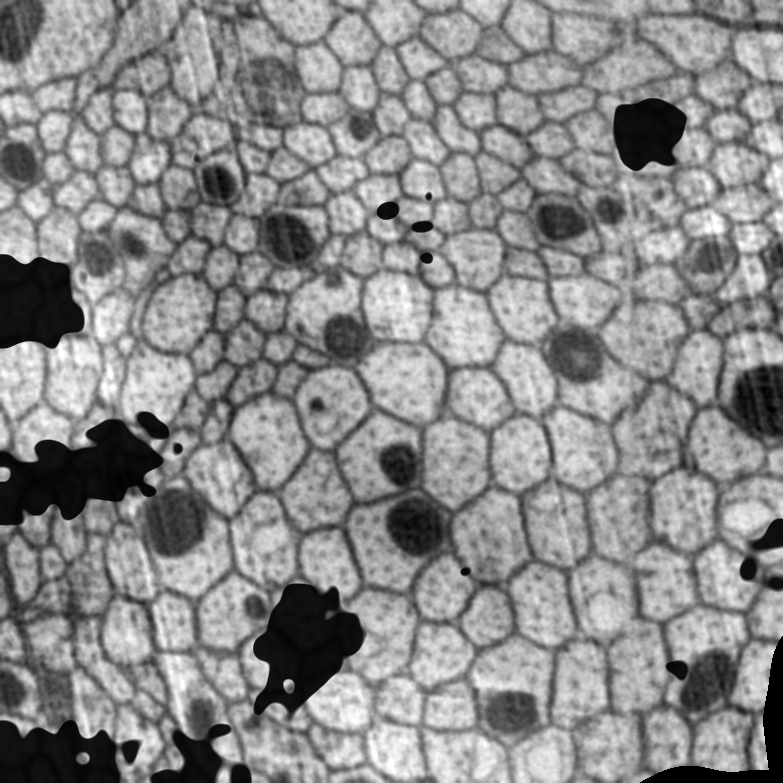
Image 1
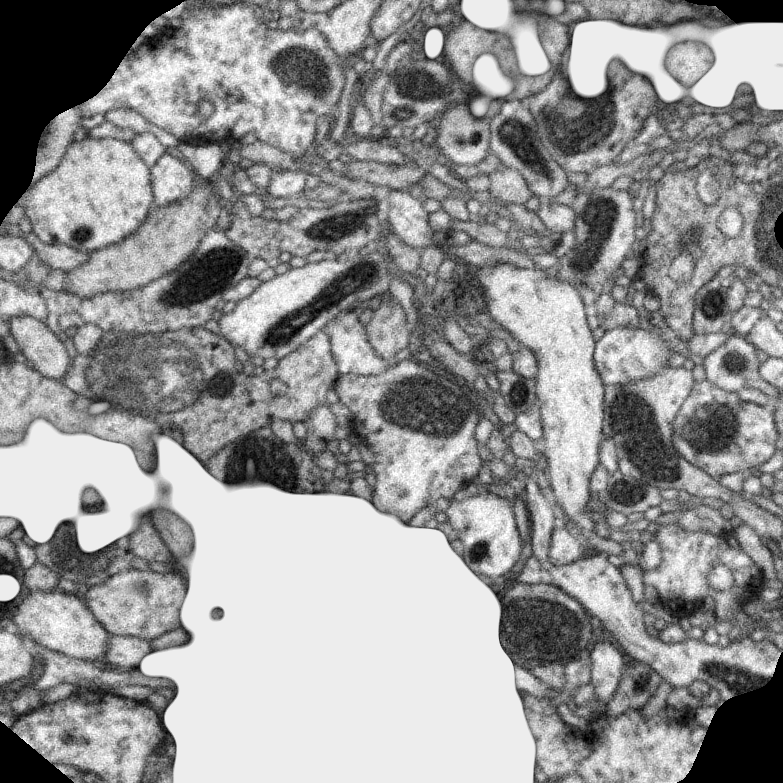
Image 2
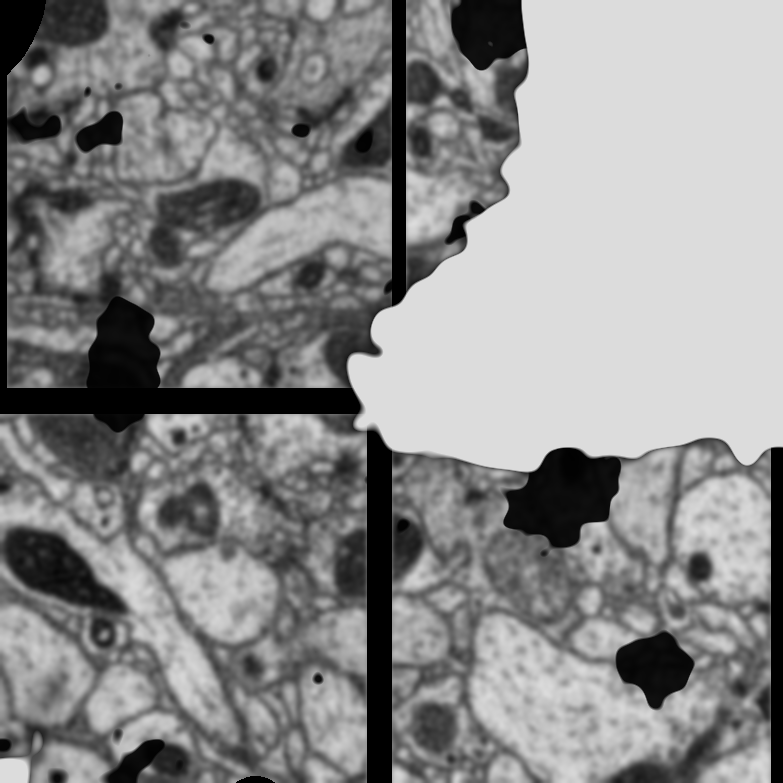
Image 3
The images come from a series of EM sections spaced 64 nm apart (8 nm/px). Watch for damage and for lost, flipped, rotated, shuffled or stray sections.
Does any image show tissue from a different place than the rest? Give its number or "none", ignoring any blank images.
1

